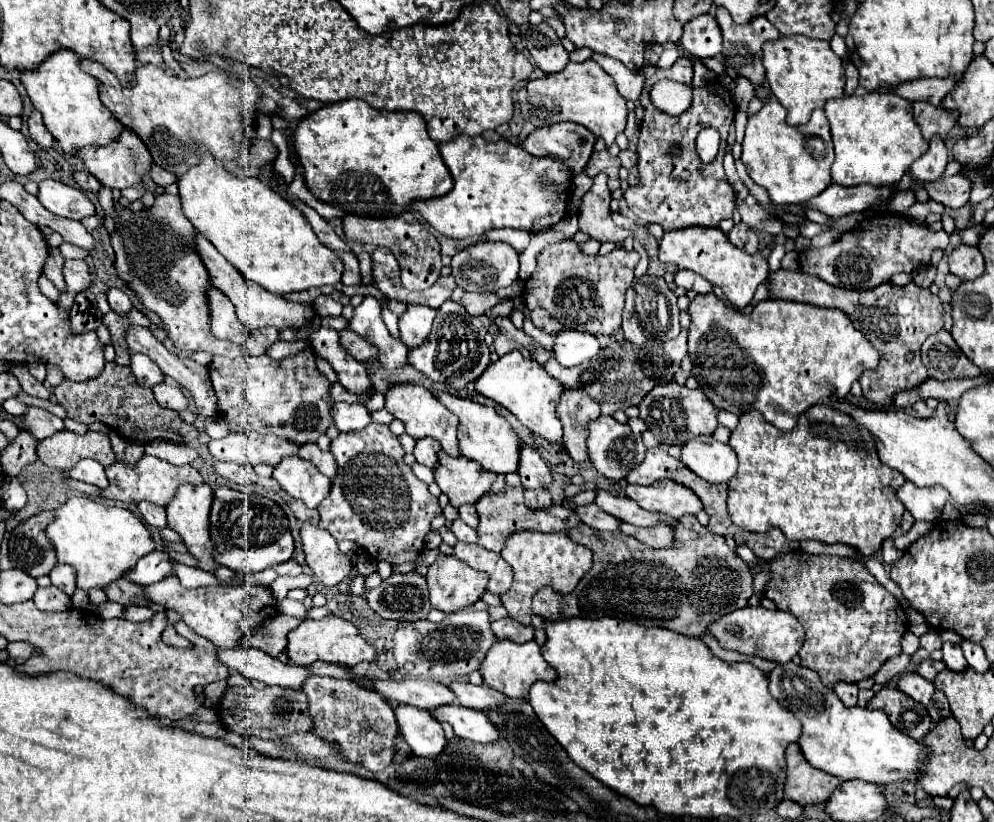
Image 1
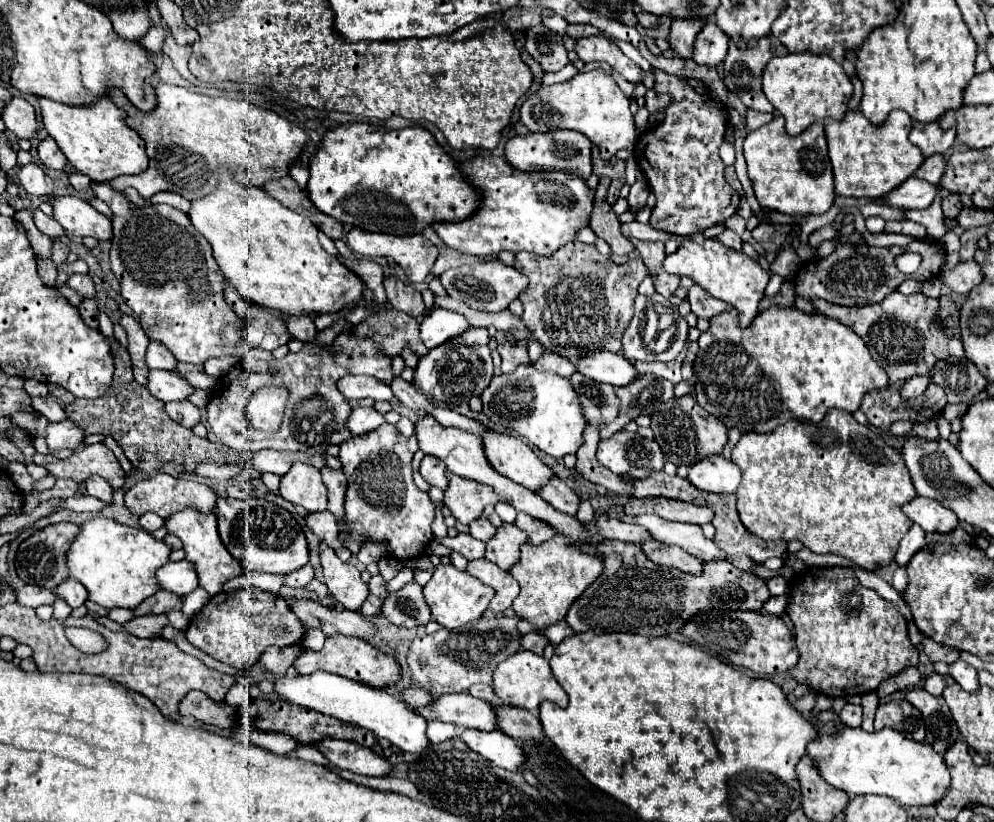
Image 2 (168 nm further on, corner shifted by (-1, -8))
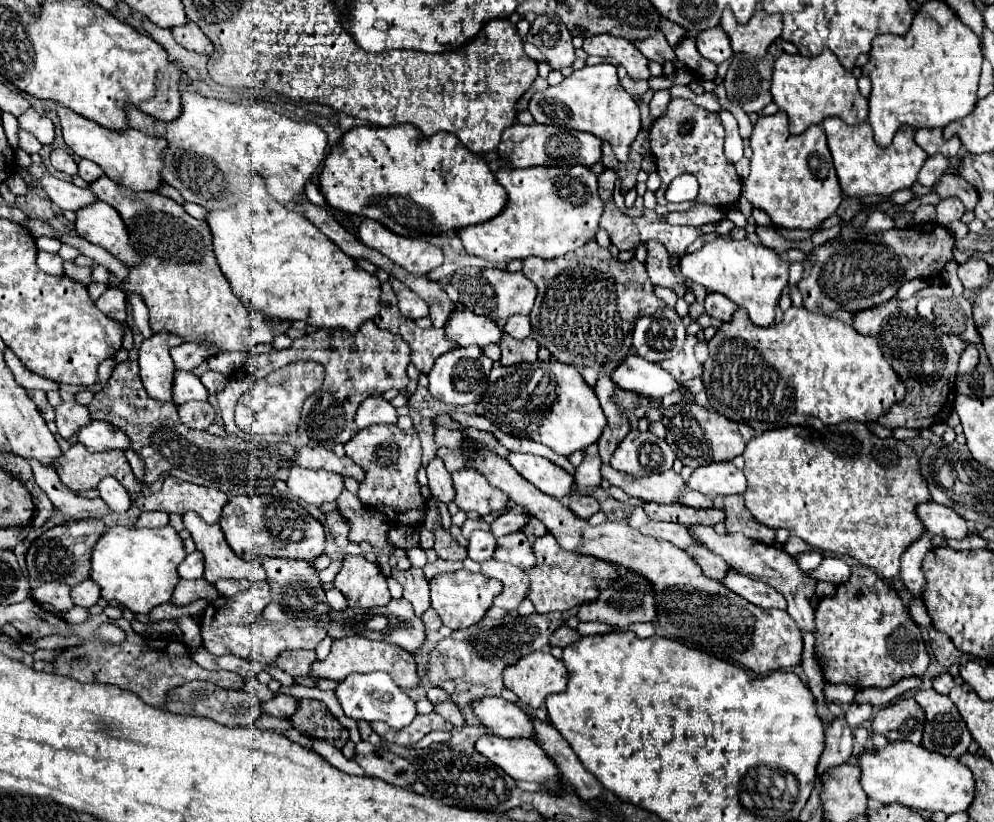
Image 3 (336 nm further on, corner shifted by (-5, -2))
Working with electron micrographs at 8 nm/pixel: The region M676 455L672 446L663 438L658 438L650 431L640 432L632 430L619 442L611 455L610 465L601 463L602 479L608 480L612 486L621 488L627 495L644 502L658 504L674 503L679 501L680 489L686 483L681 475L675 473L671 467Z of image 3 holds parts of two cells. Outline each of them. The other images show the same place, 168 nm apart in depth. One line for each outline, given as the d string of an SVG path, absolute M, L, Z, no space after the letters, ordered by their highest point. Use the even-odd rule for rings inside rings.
M632 430L619 442L611 455L610 466L633 476L650 476L666 472L673 466L676 455L672 446L650 431Z
M601 463L602 479L608 480L612 486L621 488L627 495L644 502L658 504L674 503L679 501L680 489L686 483L681 475L673 469L666 472L651 474L650 476L633 476L614 470L610 465Z

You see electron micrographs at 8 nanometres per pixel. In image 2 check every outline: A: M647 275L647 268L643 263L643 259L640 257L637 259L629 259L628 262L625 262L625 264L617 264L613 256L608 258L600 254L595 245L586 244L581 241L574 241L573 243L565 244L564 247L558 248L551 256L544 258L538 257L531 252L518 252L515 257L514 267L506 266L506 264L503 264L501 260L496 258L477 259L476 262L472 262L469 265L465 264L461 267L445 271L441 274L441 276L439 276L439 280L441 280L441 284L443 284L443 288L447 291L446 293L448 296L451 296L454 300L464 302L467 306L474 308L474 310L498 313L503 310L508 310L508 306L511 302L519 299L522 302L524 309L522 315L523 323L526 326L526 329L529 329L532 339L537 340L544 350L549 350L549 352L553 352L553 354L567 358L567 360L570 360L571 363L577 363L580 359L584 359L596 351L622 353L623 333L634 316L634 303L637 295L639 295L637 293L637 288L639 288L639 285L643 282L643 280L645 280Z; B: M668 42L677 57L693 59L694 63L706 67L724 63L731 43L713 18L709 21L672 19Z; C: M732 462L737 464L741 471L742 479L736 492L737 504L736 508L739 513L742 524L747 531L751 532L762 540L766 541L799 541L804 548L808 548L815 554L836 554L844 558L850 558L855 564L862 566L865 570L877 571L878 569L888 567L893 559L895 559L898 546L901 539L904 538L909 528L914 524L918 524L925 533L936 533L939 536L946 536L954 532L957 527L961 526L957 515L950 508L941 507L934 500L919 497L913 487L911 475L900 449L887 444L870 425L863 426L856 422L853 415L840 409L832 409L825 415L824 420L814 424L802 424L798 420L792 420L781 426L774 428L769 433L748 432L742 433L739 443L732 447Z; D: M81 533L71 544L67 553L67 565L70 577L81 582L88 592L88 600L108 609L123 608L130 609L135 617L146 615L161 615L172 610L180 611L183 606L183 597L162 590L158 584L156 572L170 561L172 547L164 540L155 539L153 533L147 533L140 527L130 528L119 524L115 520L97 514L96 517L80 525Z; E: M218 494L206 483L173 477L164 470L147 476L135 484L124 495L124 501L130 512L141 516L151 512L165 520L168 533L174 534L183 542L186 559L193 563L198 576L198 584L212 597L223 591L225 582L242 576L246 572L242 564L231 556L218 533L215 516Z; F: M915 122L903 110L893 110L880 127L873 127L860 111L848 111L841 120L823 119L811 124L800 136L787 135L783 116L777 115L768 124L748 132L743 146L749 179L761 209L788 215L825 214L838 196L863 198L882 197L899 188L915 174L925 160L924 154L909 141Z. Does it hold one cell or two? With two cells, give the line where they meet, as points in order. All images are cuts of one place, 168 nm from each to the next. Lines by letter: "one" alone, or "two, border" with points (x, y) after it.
A: two, border (513, 267), (520, 271), (529, 281), (526, 288), (519, 295), (519, 298)
B: two, border (706, 21), (696, 33), (693, 42), (692, 58)
C: two, border (917, 496), (910, 499), (901, 508), (914, 522)
D: two, border (161, 590), (159, 589), (153, 593), (132, 610)
E: two, border (213, 513), (207, 512), (202, 514), (192, 507), (187, 507), (176, 511), (166, 521)
F: two, border (821, 122), (826, 139), (828, 160), (833, 174), (833, 189), (836, 194)

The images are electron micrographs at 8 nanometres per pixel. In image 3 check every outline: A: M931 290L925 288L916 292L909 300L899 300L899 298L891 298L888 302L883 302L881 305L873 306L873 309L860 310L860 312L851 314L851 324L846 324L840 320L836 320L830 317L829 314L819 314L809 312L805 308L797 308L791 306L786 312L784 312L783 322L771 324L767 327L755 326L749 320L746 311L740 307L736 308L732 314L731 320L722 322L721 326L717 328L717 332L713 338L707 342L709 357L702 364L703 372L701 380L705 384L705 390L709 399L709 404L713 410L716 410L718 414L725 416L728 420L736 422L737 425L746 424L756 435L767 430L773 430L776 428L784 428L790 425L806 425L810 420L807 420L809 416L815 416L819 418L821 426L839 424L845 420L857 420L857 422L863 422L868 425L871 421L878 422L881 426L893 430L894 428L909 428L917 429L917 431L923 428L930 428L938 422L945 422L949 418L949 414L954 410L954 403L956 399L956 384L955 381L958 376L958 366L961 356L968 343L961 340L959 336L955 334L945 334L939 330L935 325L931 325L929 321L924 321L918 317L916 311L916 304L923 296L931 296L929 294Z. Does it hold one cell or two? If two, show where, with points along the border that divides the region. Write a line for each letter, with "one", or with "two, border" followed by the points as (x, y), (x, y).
A: two, border (851, 323), (861, 333), (876, 340), (884, 359), (905, 389), (904, 396), (875, 421)

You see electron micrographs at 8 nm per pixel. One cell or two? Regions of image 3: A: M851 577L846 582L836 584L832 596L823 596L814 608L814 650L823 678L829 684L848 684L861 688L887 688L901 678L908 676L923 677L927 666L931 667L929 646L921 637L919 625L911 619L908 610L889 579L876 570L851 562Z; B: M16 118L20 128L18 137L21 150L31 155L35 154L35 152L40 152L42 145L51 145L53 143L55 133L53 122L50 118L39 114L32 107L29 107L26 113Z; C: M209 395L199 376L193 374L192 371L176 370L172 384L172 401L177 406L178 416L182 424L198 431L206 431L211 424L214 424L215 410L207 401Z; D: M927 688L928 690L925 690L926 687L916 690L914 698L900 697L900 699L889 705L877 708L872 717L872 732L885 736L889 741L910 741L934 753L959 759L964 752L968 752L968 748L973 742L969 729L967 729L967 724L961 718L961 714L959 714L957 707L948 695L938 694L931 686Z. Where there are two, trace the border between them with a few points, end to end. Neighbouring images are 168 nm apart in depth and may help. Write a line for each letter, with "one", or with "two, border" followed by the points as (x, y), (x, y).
A: one
B: two, border (20, 130), (28, 131), (42, 144)
C: two, border (206, 401), (192, 399), (177, 406)
D: two, border (914, 698), (925, 716), (920, 744)

